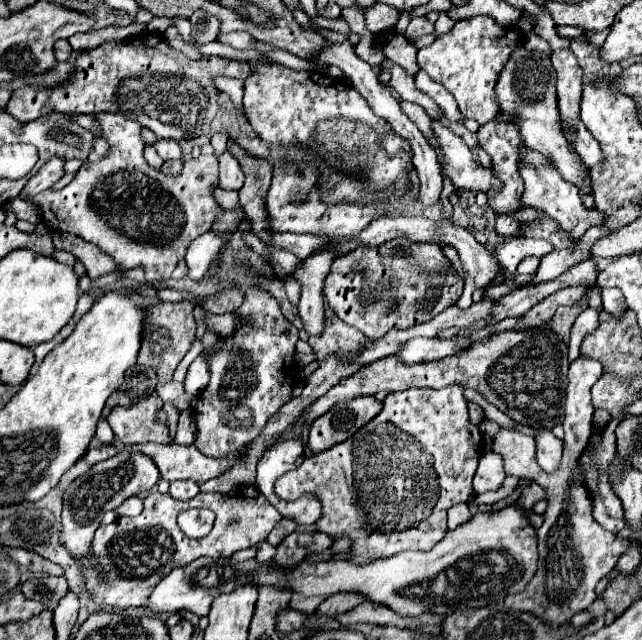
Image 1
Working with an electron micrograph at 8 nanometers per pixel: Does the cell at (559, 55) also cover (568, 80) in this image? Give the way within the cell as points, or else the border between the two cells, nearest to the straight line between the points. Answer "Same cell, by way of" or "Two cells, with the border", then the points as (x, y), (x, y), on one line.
Same cell, by way of (557, 62)

